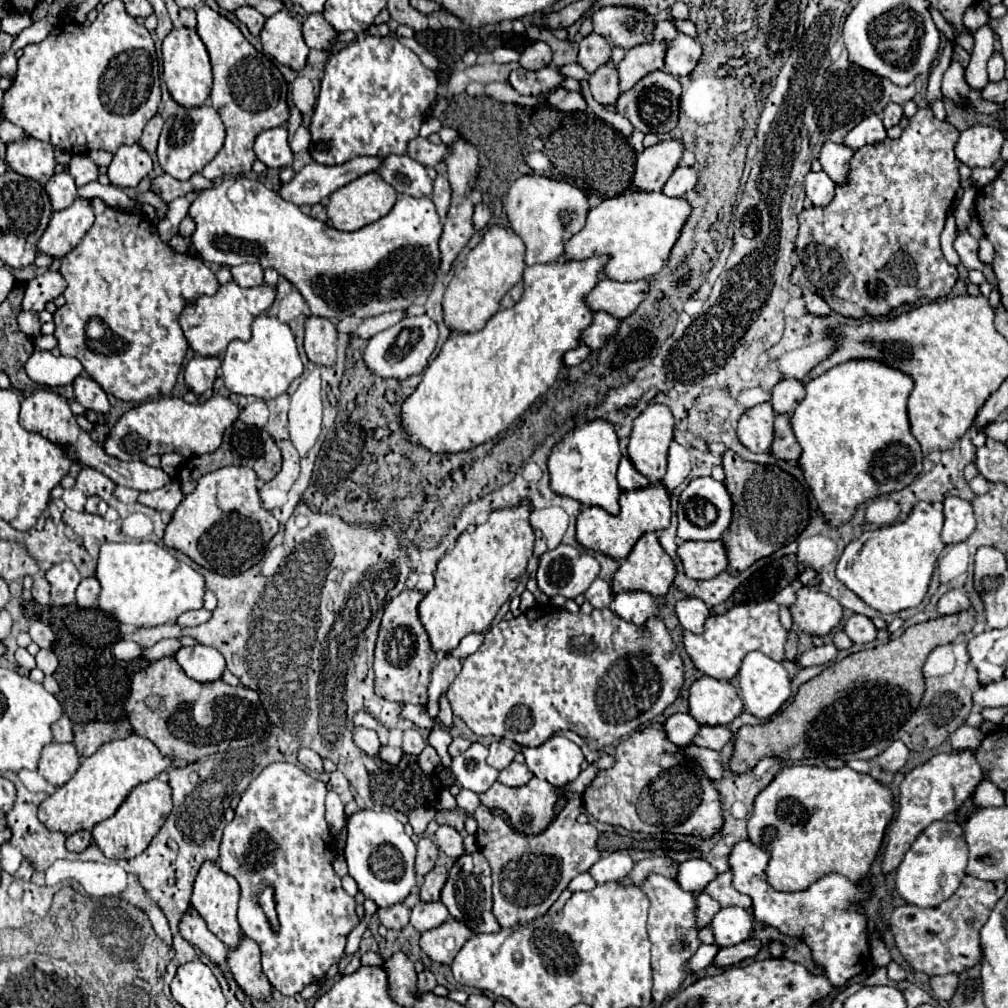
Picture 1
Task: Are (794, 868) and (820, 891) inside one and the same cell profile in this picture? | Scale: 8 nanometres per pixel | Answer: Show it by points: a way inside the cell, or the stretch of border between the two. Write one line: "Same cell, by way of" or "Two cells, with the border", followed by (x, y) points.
Two cells, with the border (778, 891), (786, 893), (805, 891), (818, 879), (822, 879), (826, 875), (837, 873), (843, 876)

